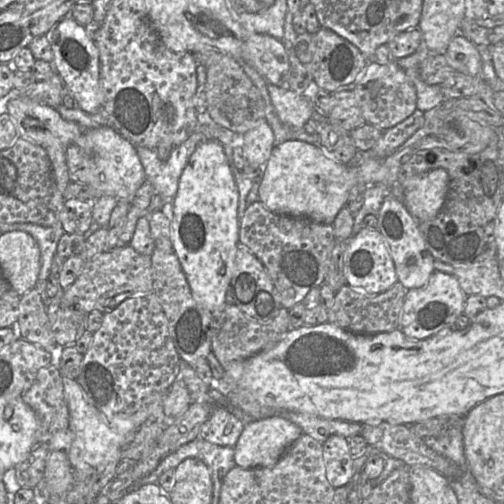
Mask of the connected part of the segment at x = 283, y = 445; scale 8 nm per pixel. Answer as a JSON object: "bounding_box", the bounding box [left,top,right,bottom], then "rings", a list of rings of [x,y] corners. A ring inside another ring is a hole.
{"bounding_box":[233,417,301,469],"rings":[[[282,417],[254,419],[245,424],[233,447],[235,464],[243,469],[273,466],[301,434],[296,424]]]}

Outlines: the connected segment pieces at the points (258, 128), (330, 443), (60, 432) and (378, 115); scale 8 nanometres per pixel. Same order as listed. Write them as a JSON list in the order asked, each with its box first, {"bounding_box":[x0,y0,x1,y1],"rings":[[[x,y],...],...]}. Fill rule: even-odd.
[{"bounding_box":[240,119,275,167],"rings":[[[262,119],[243,135],[243,143],[240,147],[250,167],[258,167],[267,164],[275,145],[273,130],[267,121]]]},{"bounding_box":[323,435,353,488],"rings":[[[331,435],[323,444],[323,459],[328,482],[333,488],[348,485],[353,474],[353,456],[348,439]]]},{"bounding_box":[21,365,72,451],"rings":[[[53,365],[41,368],[29,390],[21,397],[38,418],[36,444],[42,445],[48,451],[67,451],[72,443],[72,432],[69,425],[68,405],[64,396],[63,376],[60,370]]]},{"bounding_box":[353,60,417,130],"rings":[[[374,60],[369,61],[358,80],[353,84],[353,91],[366,124],[375,126],[380,130],[398,125],[417,110],[416,88],[395,61],[385,65]]]}]

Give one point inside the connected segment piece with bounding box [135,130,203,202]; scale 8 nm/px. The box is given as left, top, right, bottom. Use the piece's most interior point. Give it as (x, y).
(164, 176)

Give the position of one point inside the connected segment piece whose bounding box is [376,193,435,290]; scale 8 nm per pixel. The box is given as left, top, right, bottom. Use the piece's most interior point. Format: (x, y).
(414, 265)

